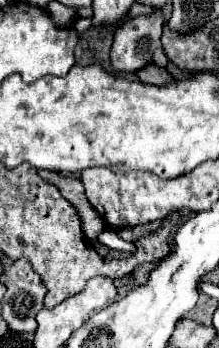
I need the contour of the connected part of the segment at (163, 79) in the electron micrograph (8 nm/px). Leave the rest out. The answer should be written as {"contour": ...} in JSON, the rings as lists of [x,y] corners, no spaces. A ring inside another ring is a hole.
{"contour":[[[155,63],[139,69],[135,75],[137,75],[141,81],[151,83],[151,85],[165,85],[165,83],[169,83],[169,79],[171,79],[169,71],[167,71],[165,67],[157,67]]]}

